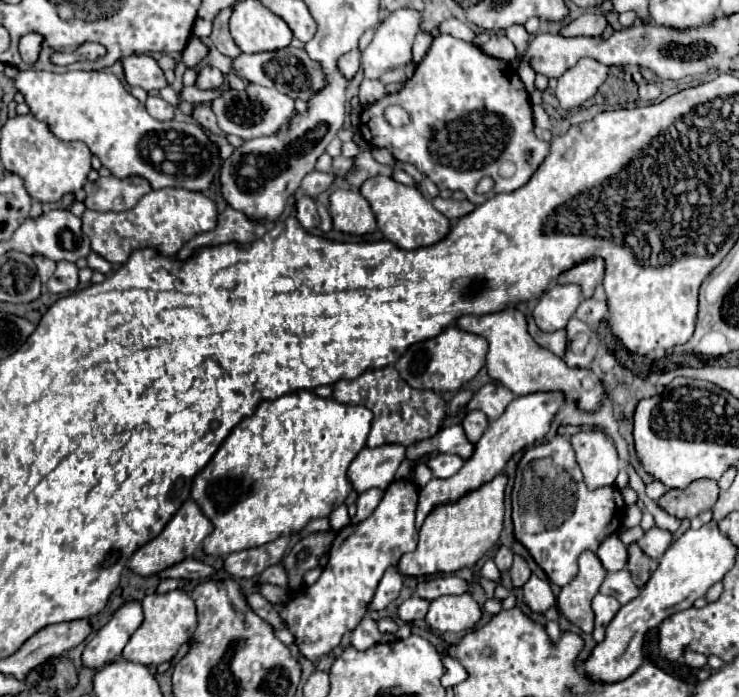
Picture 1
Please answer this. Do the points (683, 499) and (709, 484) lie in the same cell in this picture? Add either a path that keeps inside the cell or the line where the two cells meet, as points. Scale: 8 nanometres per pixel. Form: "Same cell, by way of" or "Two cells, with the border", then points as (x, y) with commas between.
Same cell, by way of (697, 499)

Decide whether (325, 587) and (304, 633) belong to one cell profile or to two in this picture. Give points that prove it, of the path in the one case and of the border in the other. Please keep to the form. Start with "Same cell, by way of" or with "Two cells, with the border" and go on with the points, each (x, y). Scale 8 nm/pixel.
Same cell, by way of (301, 630)

